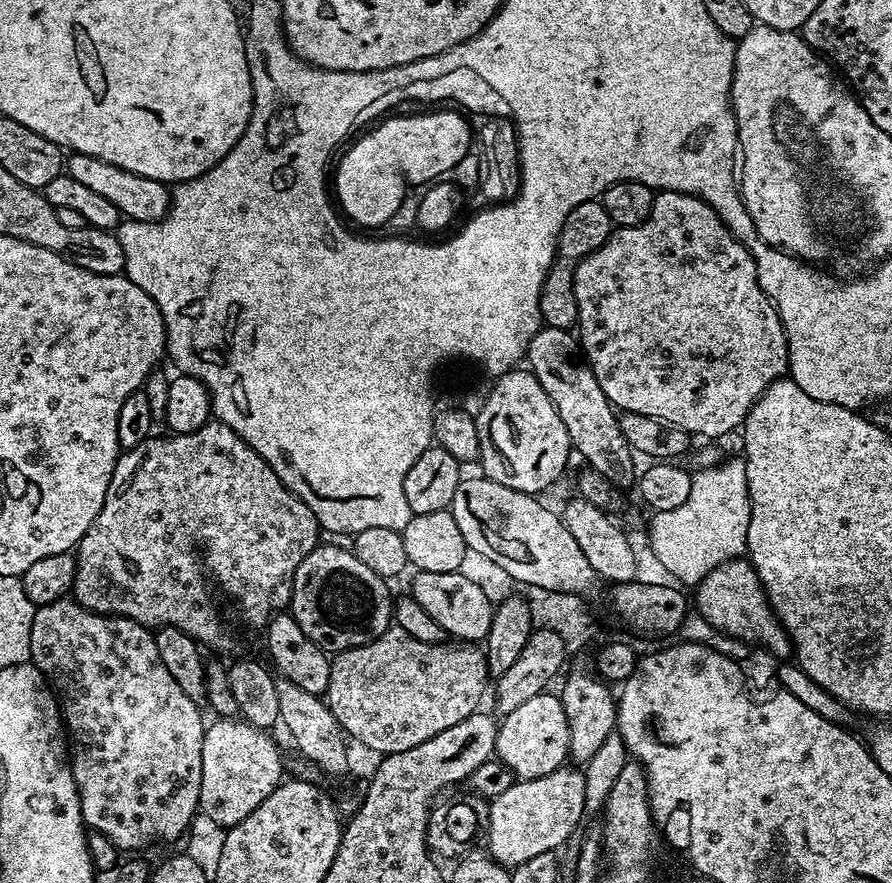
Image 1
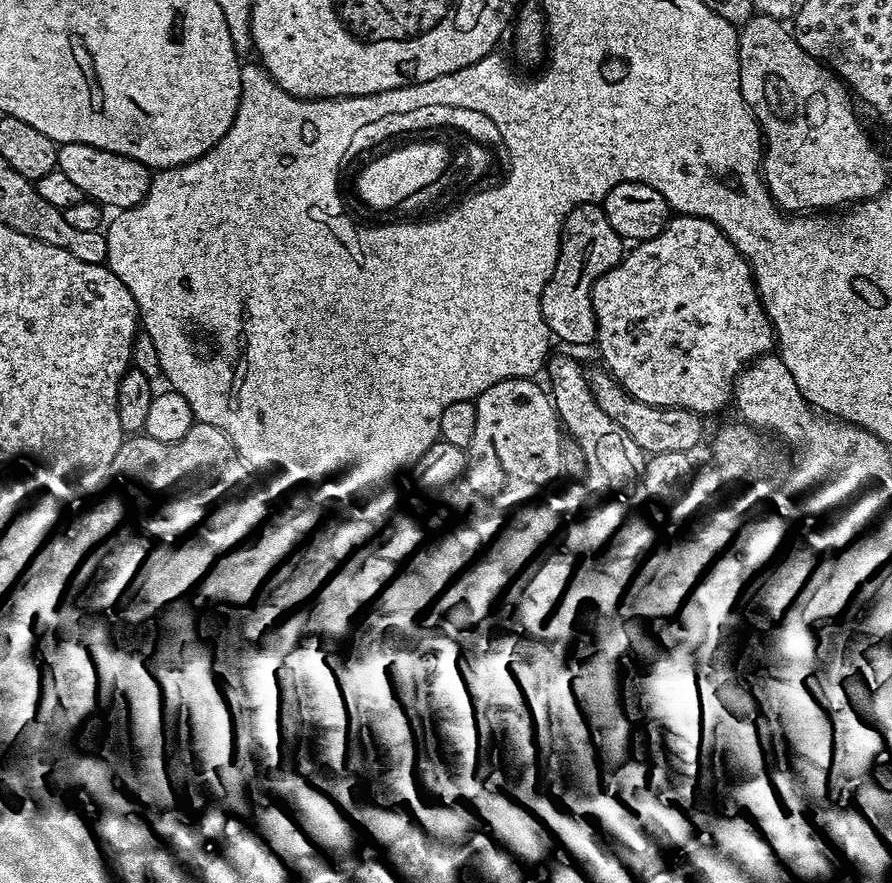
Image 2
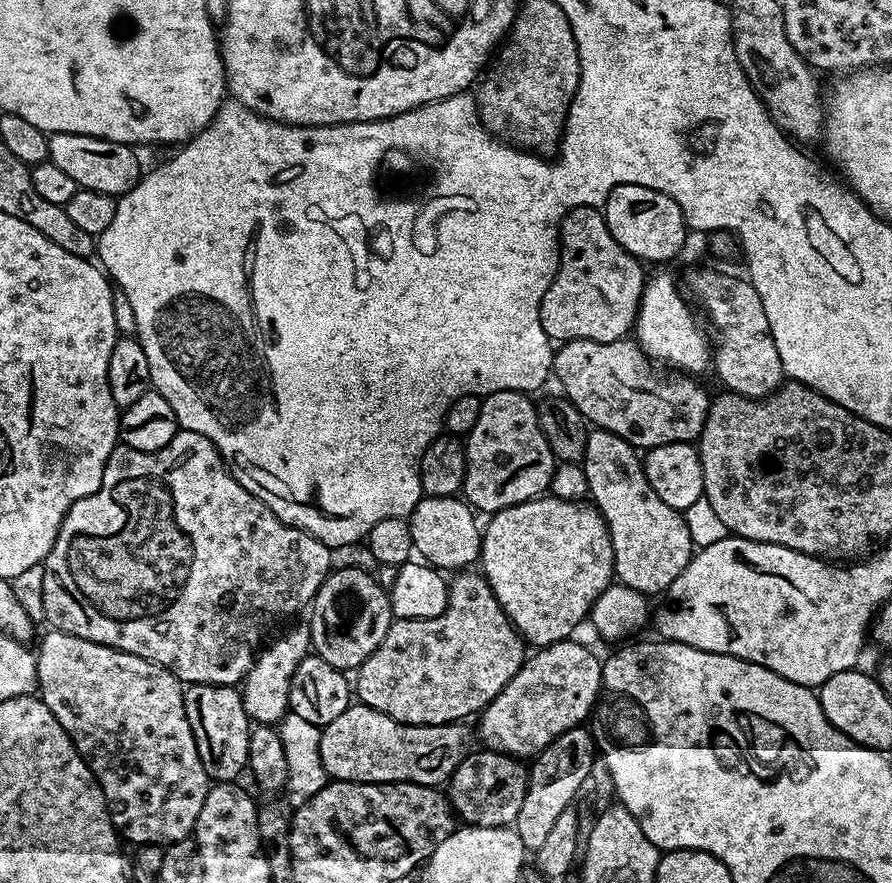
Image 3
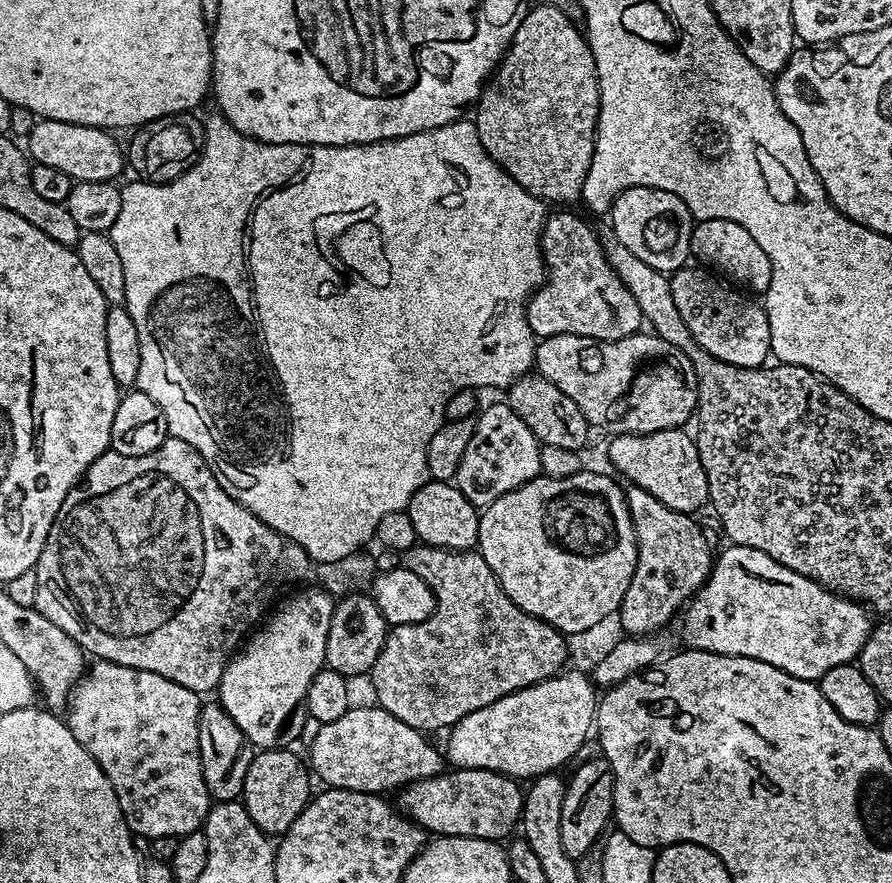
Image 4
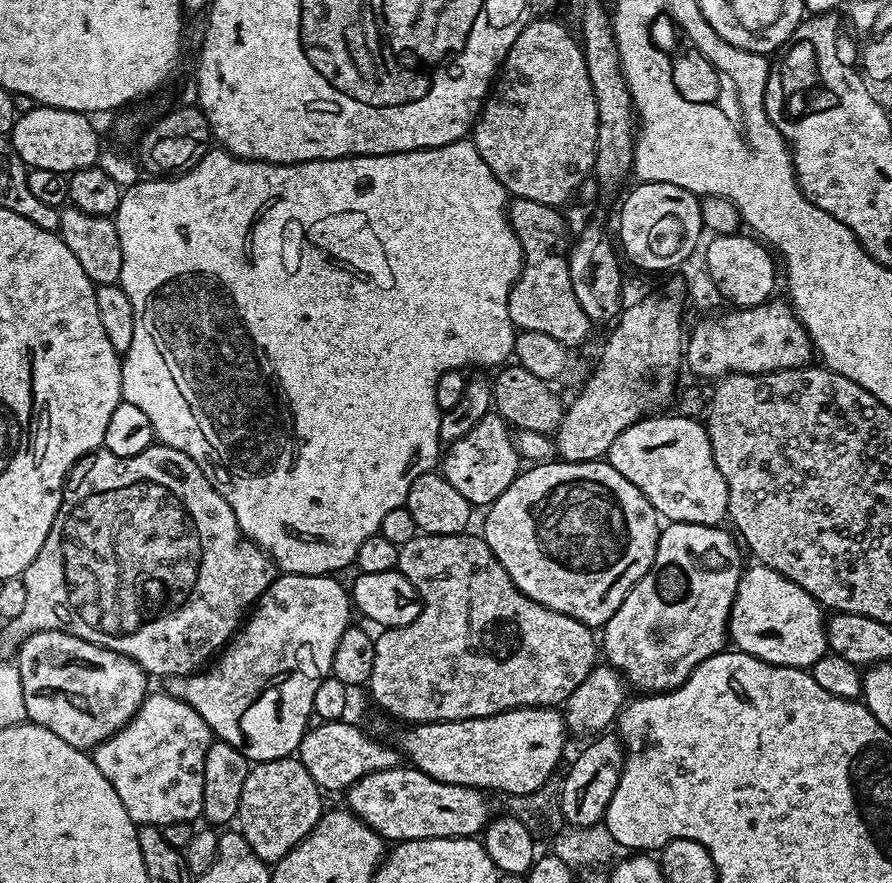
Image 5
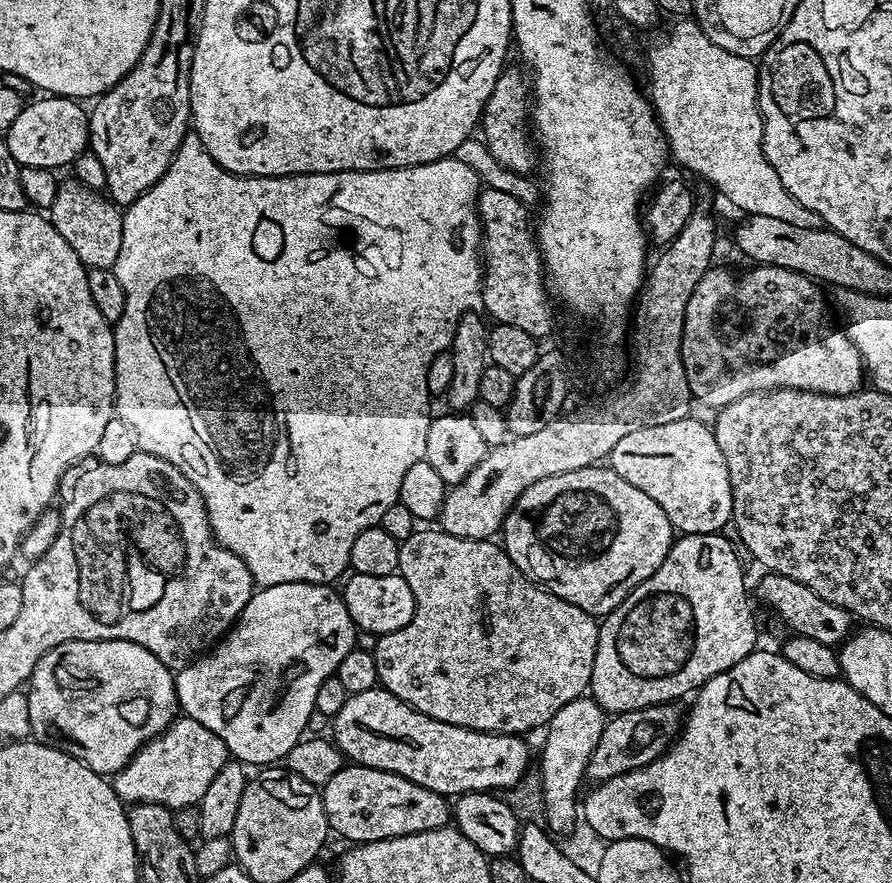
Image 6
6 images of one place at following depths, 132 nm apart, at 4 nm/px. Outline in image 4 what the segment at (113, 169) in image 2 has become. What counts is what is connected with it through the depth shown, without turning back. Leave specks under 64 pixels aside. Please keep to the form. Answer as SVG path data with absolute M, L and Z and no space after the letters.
M37 119L34 130L26 138L26 152L35 163L42 166L55 166L62 170L74 182L115 181L116 175L126 168L126 152L115 140L111 131L82 126L74 122L58 122L57 120Z

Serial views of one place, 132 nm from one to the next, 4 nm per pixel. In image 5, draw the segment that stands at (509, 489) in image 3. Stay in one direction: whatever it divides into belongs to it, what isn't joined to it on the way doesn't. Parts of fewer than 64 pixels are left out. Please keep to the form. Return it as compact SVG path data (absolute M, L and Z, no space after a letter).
M499 414L482 417L464 437L449 443L442 456L442 475L473 506L487 506L495 502L510 482L514 482L521 468L521 458L512 444L512 432Z

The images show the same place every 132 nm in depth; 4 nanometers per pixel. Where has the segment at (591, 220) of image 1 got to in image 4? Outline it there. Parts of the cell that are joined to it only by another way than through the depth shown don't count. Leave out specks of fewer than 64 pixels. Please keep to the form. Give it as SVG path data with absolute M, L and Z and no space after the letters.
M556 210L547 217L540 235L540 250L544 255L546 275L544 283L533 291L526 301L528 325L532 335L537 338L557 336L558 334L578 334L595 340L617 340L632 336L641 331L642 317L638 310L638 302L634 302L634 294L626 290L620 278L610 270L610 262L606 262L606 254L600 245L597 229L591 228L572 210Z

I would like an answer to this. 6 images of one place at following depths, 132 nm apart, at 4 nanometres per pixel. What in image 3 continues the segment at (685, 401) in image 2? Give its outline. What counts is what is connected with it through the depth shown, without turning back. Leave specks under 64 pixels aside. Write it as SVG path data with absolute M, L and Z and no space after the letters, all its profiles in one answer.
M660 272L653 280L651 277L645 283L640 308L636 311L634 339L649 360L657 365L665 364L665 369L675 370L680 374L697 374L696 372L704 372L707 368L709 371L712 364L710 336L702 327L698 316L696 321L695 315L697 313L686 299L678 280L668 272Z

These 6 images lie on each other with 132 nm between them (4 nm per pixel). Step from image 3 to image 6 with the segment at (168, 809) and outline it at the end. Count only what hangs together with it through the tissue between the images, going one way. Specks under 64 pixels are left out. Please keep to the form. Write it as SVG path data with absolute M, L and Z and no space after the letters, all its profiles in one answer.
M180 714L168 725L161 736L155 736L134 754L134 758L121 772L111 777L110 783L118 798L125 805L161 804L173 810L199 805L202 794L206 794L214 774L228 763L228 747L202 722Z

